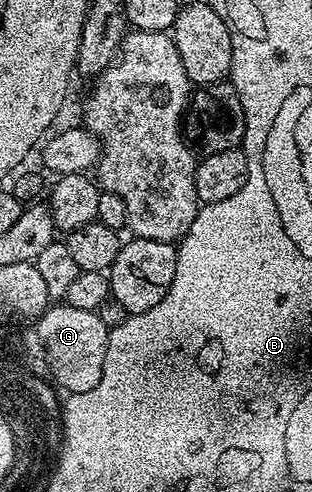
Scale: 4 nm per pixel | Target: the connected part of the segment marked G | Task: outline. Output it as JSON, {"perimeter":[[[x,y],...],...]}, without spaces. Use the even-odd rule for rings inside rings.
{"perimeter":[[[55,303],[48,306],[46,312],[37,319],[35,327],[41,349],[51,355],[51,363],[59,381],[73,391],[85,391],[93,387],[99,377],[103,345],[109,339],[109,330],[101,322],[98,312]]]}

